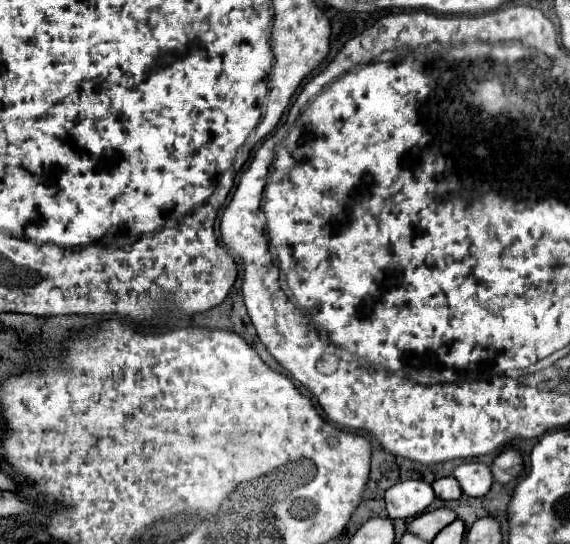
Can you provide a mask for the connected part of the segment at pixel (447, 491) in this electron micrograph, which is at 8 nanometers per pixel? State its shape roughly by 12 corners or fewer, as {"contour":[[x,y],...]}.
{"contour":[[453,476],[439,478],[433,486],[437,498],[457,500],[461,488]]}

